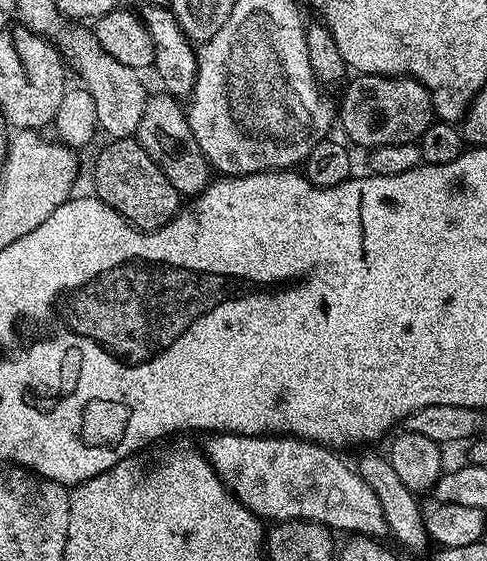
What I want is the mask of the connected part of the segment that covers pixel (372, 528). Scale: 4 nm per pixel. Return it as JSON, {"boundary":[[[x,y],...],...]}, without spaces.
{"boundary":[[[214,433],[211,441],[204,448],[205,456],[213,465],[215,472],[222,479],[223,485],[233,496],[237,497],[243,505],[253,510],[254,516],[259,519],[267,519],[266,517],[274,517],[275,522],[280,521],[315,521],[321,525],[326,525],[331,531],[339,531],[338,529],[347,529],[347,534],[361,535],[363,537],[372,537],[382,539],[389,534],[390,528],[384,517],[384,507],[380,507],[380,499],[376,499],[376,491],[372,491],[372,487],[368,487],[368,483],[364,483],[364,479],[353,468],[350,469],[341,461],[339,454],[335,450],[325,446],[317,445],[315,441],[301,441],[298,437],[288,437],[285,435],[271,435],[268,437],[249,437],[248,435],[240,435],[239,433]]]}

